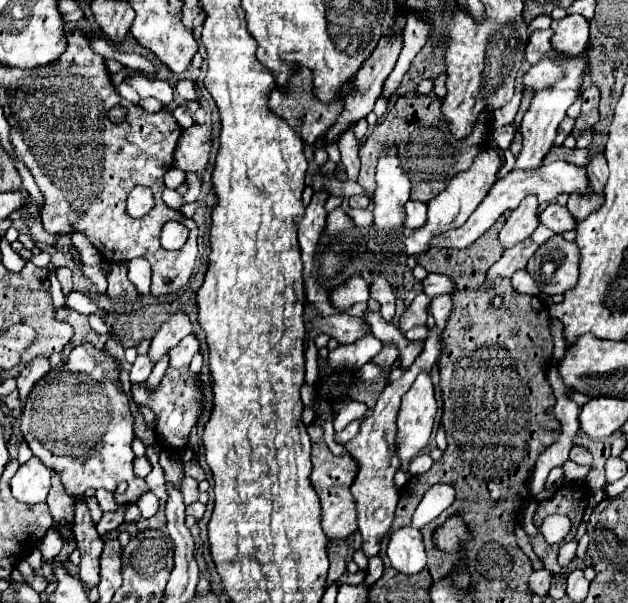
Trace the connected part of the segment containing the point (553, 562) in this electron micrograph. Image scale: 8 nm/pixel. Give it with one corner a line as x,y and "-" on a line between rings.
541,533
535,535
535,539
533,539
531,543
533,543
533,551
535,551
537,557
543,561
545,569
549,569
551,573
559,573
559,571
563,571
563,569
559,567
559,563
557,563
557,549
559,549
559,545
551,545
551,543
547,543
545,537
543,537

